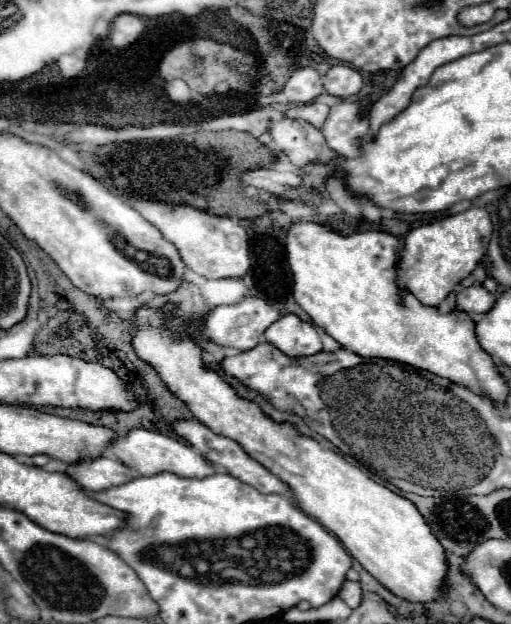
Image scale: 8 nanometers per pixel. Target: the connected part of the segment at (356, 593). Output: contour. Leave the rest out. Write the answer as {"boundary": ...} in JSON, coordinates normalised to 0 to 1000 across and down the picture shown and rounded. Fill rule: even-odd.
{"boundary":[[[677,929],[669,946],[665,946],[665,952],[661,952],[661,958],[669,958],[685,974],[705,971],[705,965],[708,965],[708,942],[705,942],[705,936]]]}

